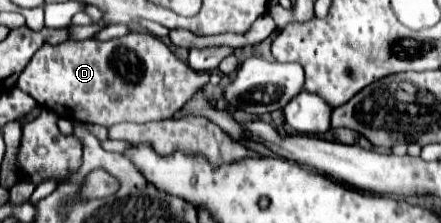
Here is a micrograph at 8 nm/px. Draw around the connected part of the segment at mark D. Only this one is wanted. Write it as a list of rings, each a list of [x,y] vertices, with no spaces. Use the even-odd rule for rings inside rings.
[[[130,31],[122,37],[114,37],[108,41],[86,39],[86,41],[64,41],[58,45],[42,45],[32,61],[26,65],[16,85],[32,95],[38,105],[52,109],[56,115],[64,115],[64,119],[80,121],[80,123],[96,123],[104,127],[112,127],[116,123],[146,123],[146,121],[162,121],[170,119],[176,111],[180,111],[186,101],[206,85],[208,75],[190,71],[186,63],[174,57],[174,53],[164,45],[164,41],[152,33]]]

